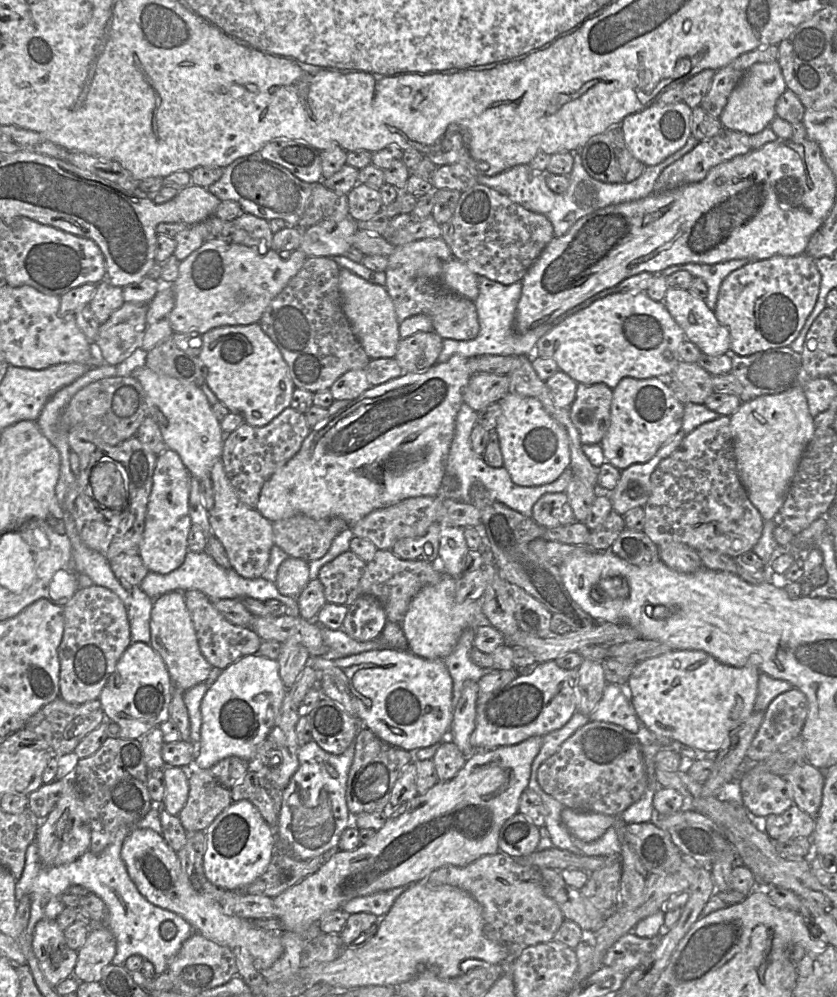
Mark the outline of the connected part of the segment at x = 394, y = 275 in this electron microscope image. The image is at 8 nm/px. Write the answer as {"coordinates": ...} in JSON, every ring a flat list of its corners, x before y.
{"coordinates":[[442,237,426,238,398,245,388,256,385,269,387,290,398,322,417,314,425,314,432,321,433,331,442,339,471,340,479,332,477,312,473,301,446,289,438,279,421,275,421,267,430,257,445,262,453,257,452,251]]}

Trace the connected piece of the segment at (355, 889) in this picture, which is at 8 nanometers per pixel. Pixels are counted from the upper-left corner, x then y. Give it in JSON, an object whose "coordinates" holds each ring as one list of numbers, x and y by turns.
{"coordinates":[[533,736,514,745,500,746,492,749,475,750,470,756,466,758,464,766,452,779,447,781,439,780,433,787,431,787,425,793,418,794,413,799,401,804,400,806,395,807,392,813,387,818,384,825,379,830,376,831,375,835,372,838,370,838,368,842,359,845,354,850,336,851,330,858,324,861,324,863,319,867,319,869,316,872,308,875,307,877,303,878,302,880,300,880,293,886,289,887,279,895,272,898,275,907,276,918,281,921,284,928,284,930,281,932,283,953,281,957,270,968,260,971,264,979,267,981,275,981,281,976,291,977,294,974,296,974,296,972,300,969,301,952,306,943,306,940,304,939,304,934,306,933,307,929,313,923,318,923,319,919,326,913,333,910,341,909,342,906,349,900,356,897,368,896,378,892,391,890,403,885,415,884,421,880,424,880,428,875,430,875,431,872,440,867,446,865,464,867,484,855,490,855,499,852,498,838,500,829,507,819,518,813,521,794,523,793,524,790,526,790,526,788,528,788,531,764,535,756,539,752,541,745,542,745,542,737]]}

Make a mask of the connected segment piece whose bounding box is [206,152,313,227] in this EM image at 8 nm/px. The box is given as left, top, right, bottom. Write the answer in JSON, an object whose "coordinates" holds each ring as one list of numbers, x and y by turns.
{"coordinates":[[259,152,241,157,224,169,222,177,206,189,221,201,232,200,241,206,244,213,253,214,270,221,282,219,286,226,298,226,310,202,311,183,294,176,287,168,264,159]]}

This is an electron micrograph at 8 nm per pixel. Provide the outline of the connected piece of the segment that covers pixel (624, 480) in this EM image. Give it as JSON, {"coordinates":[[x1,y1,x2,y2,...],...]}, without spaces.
{"coordinates":[[679,431,667,441,646,463,637,463,621,470,616,487,608,494,613,510,624,515,635,507,644,507,651,492,651,475,661,460,670,456,680,445,684,436]]}

